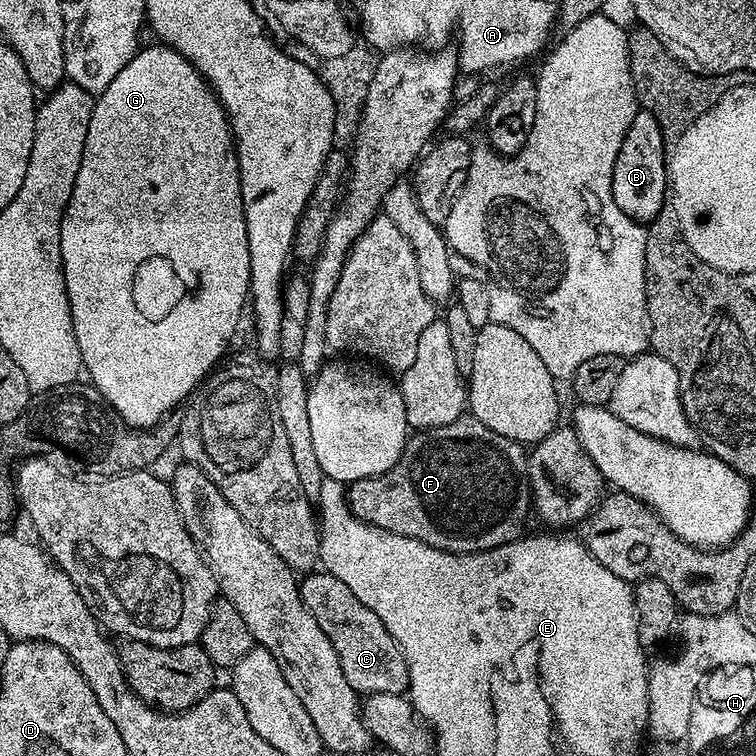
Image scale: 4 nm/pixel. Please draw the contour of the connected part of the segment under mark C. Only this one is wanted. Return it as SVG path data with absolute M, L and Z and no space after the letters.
M313 570L299 581L300 597L314 614L318 626L322 626L322 634L330 638L330 646L334 646L334 654L338 654L338 662L342 666L342 674L346 682L357 694L373 696L374 694L401 694L408 690L408 667L404 661L402 650L396 639L386 630L382 618L370 610L358 598L354 598L350 586L327 570Z

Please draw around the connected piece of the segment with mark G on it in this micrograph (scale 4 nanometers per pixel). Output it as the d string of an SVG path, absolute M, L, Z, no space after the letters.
M152 42L149 48L141 47L130 58L130 62L126 62L126 66L118 70L114 82L99 89L93 114L90 115L89 130L86 131L78 178L74 178L70 202L62 218L60 257L74 334L80 351L80 363L86 376L88 372L87 379L131 428L153 428L169 412L179 409L180 403L203 382L204 375L223 358L224 351L240 324L240 315L243 312L245 315L246 305L250 300L250 246L246 238L240 171L232 127L228 124L228 116L220 99L204 81L204 75L174 49L159 42Z

